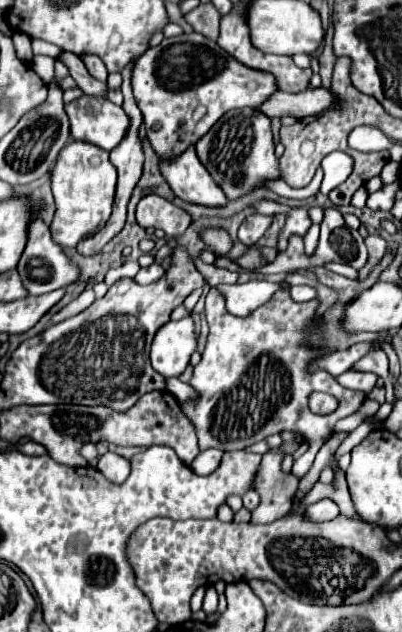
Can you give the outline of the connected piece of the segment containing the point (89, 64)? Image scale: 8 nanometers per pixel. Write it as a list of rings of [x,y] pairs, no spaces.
[[[82,55],[82,61],[86,65],[86,69],[90,71],[90,75],[102,83],[106,83],[106,77],[108,77],[108,71],[106,71],[106,65],[102,63],[100,57],[96,55]]]

